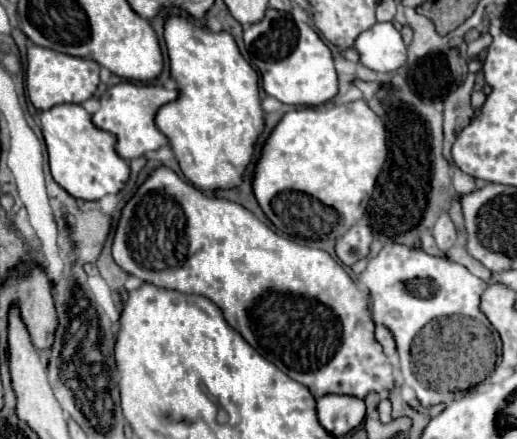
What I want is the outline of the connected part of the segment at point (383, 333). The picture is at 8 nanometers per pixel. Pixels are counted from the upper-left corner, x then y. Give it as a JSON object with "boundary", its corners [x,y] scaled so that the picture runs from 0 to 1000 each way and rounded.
{"boundary":[[[729,743],[725,765],[729,765],[729,774],[733,774],[733,784],[741,788],[741,797],[745,797],[745,806],[749,806],[749,811],[764,811],[764,806],[768,806],[768,793],[764,793],[764,770],[756,765],[756,756],[749,756],[749,747]]]}

